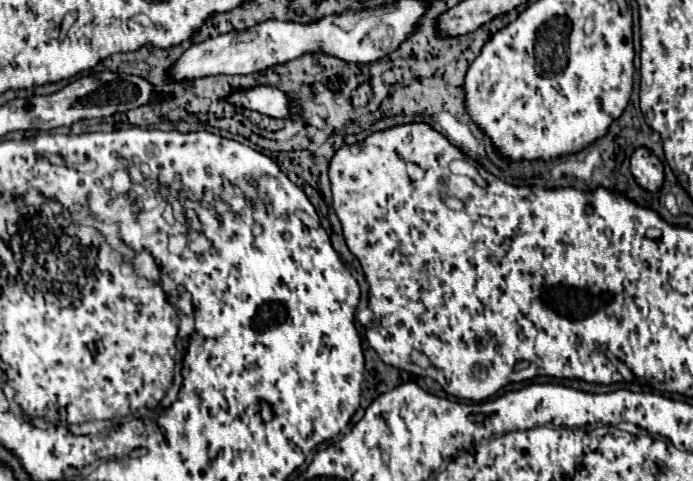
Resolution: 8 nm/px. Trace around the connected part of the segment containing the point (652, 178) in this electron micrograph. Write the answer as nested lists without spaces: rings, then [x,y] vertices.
[[[637,148],[631,156],[631,172],[637,184],[649,192],[655,192],[663,184],[663,164],[649,148]]]

